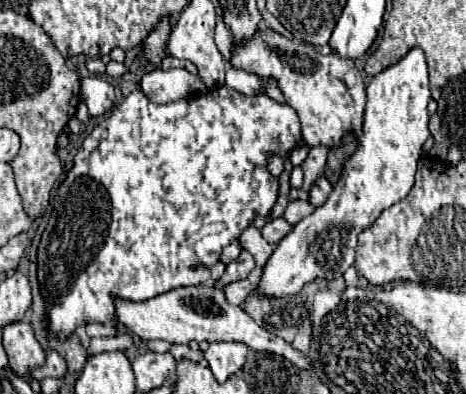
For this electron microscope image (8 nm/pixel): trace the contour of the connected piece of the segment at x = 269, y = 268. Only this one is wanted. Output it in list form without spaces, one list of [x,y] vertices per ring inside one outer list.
[[[421,48],[409,50],[397,64],[385,68],[371,80],[367,86],[363,134],[359,136],[357,152],[345,162],[341,178],[327,202],[297,222],[291,234],[277,244],[255,286],[259,296],[295,296],[315,278],[343,276],[343,272],[355,260],[359,232],[371,226],[379,212],[403,200],[413,186],[421,146],[429,138],[429,100],[431,90],[427,62]]]

